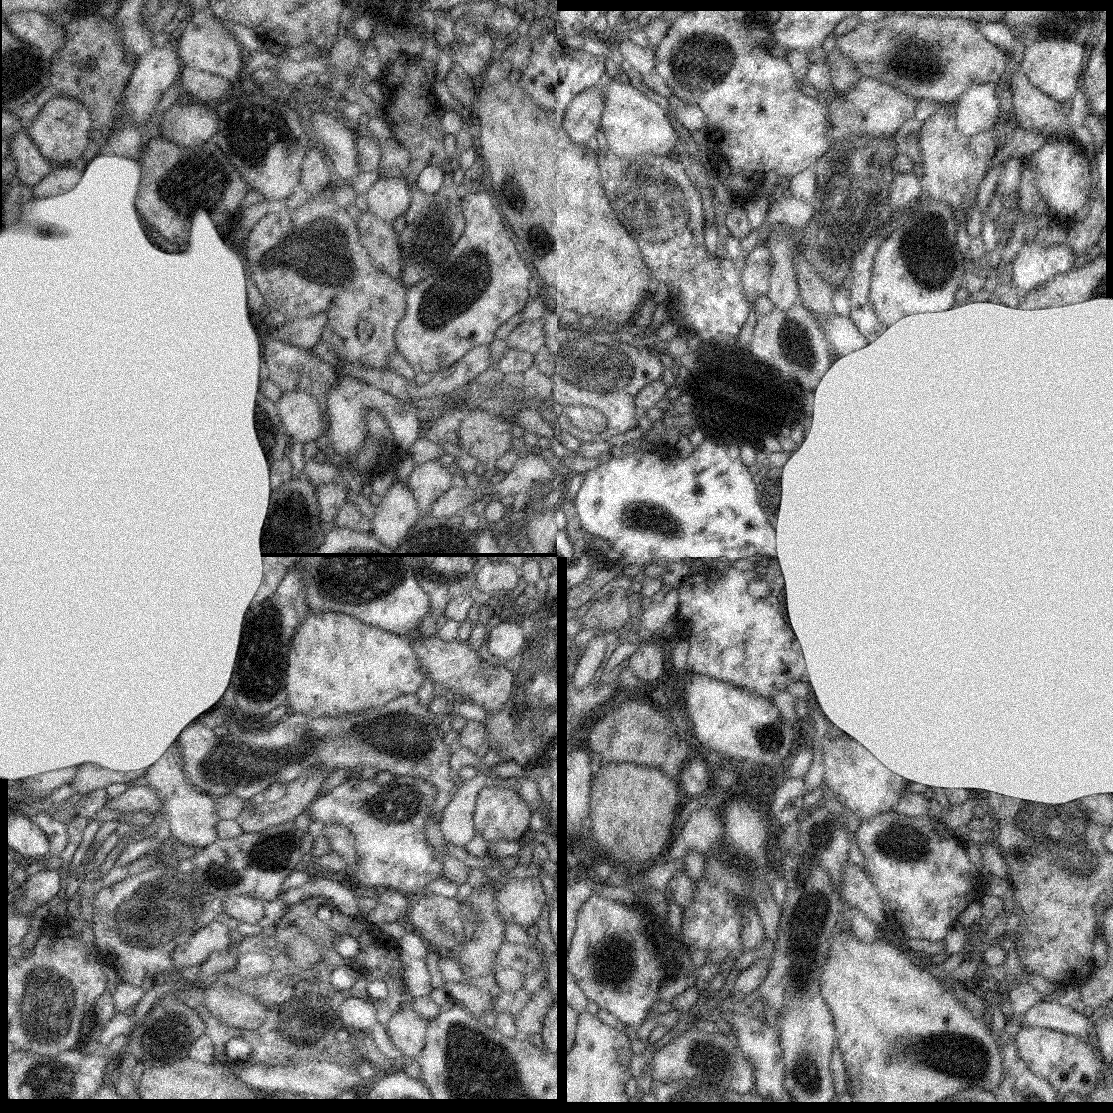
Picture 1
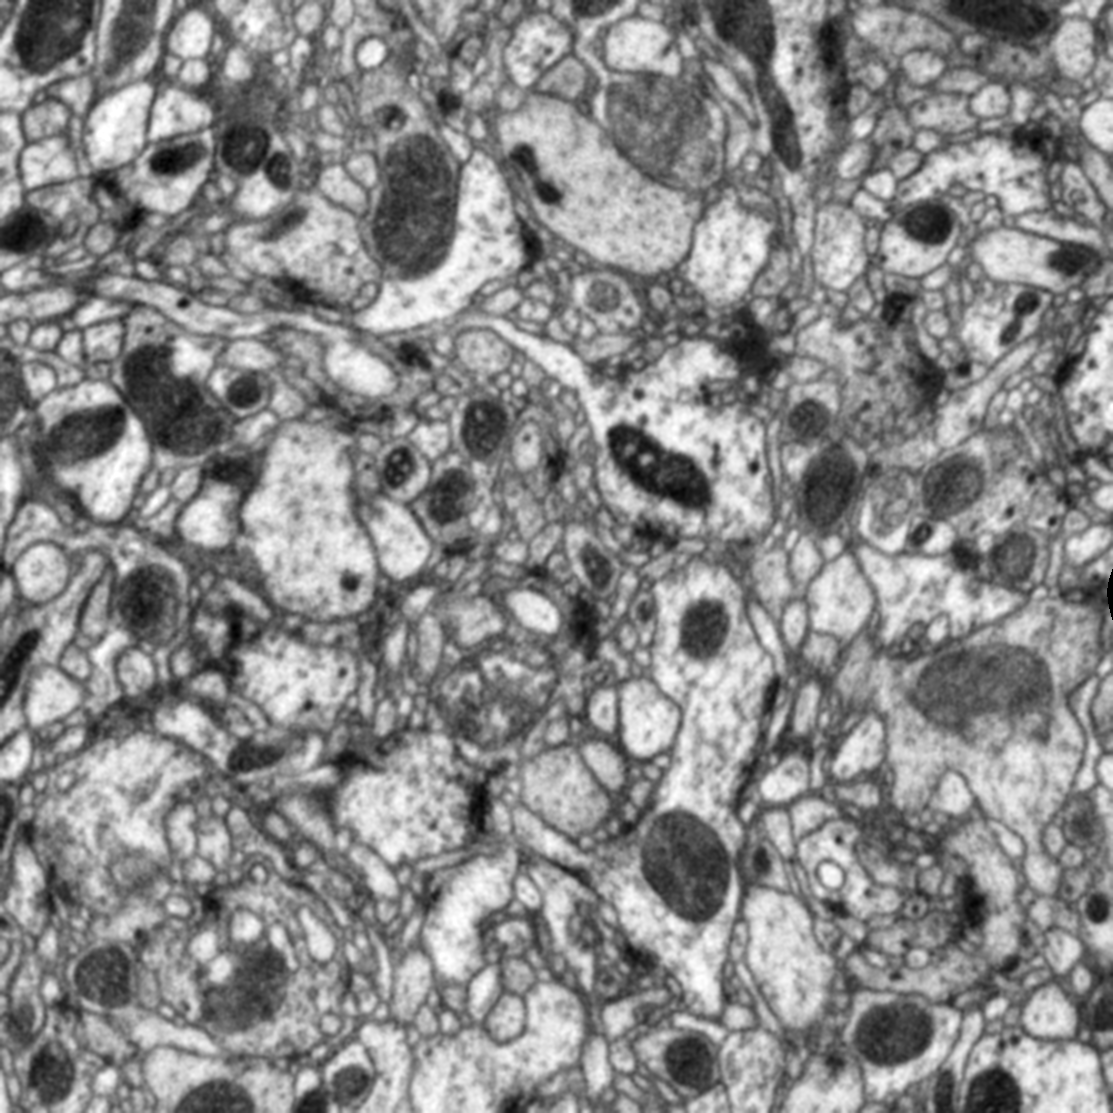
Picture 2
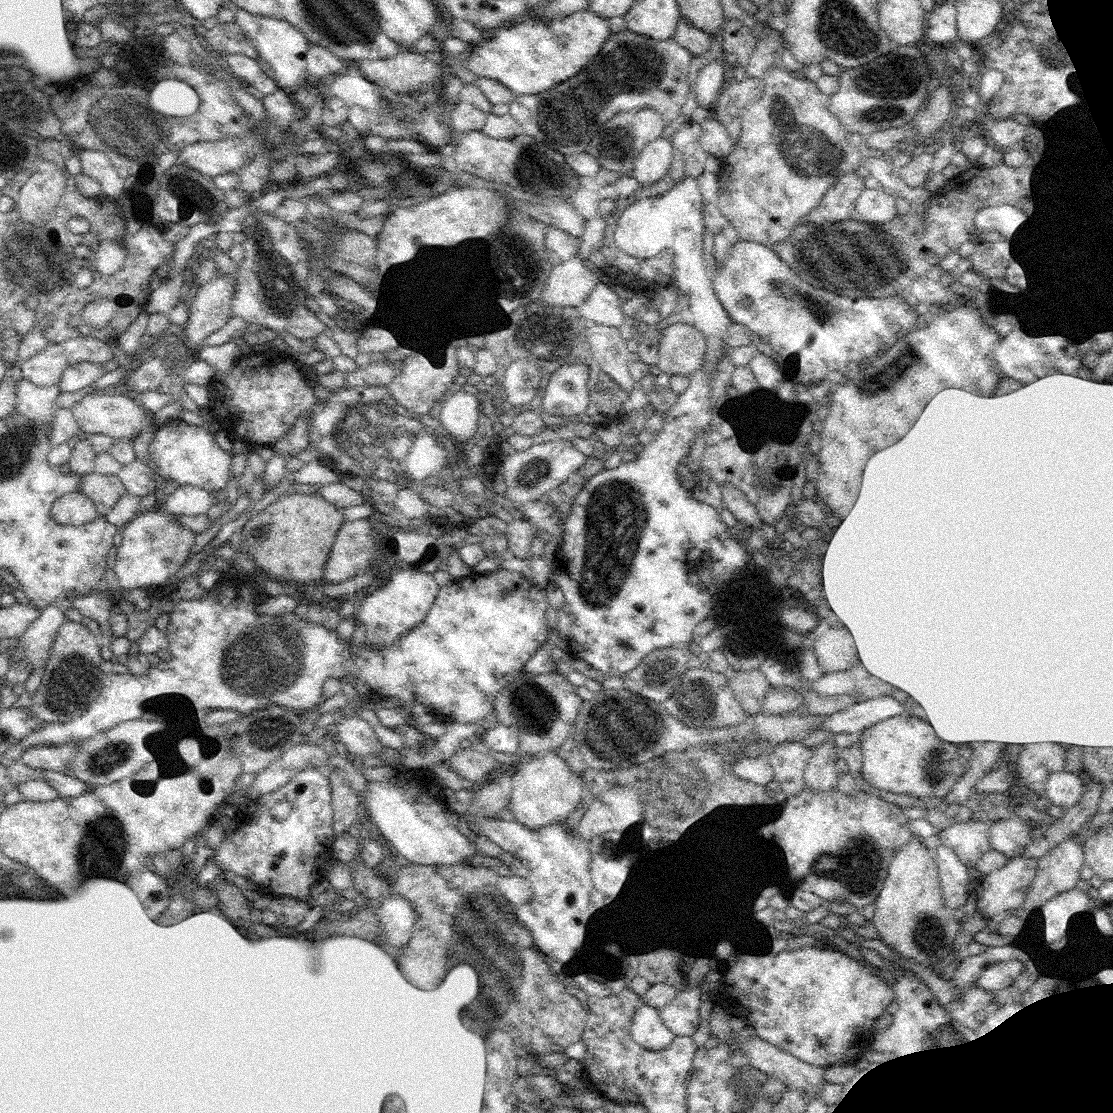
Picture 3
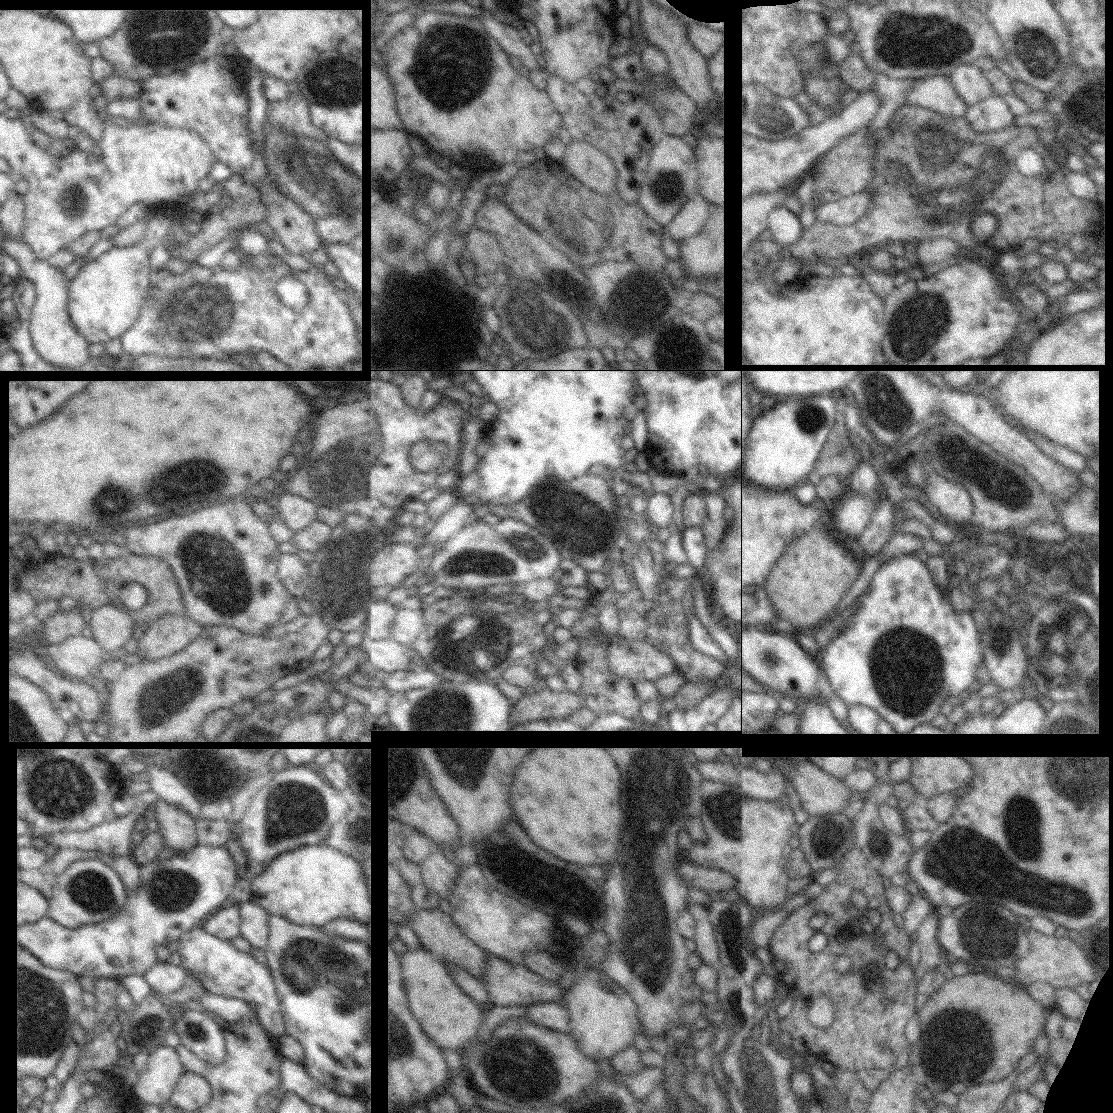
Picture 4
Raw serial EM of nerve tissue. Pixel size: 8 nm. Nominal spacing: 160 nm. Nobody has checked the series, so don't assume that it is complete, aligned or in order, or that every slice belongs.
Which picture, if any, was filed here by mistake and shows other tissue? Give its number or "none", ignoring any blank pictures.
none

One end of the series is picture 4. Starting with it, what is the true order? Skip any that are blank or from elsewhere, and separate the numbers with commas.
4, 1, 3, 2

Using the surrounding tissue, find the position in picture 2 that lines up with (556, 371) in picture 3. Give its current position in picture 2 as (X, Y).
(493, 484)

